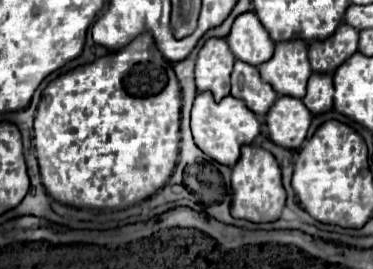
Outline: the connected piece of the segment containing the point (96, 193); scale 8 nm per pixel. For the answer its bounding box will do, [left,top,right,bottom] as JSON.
[34,32,180,210]

